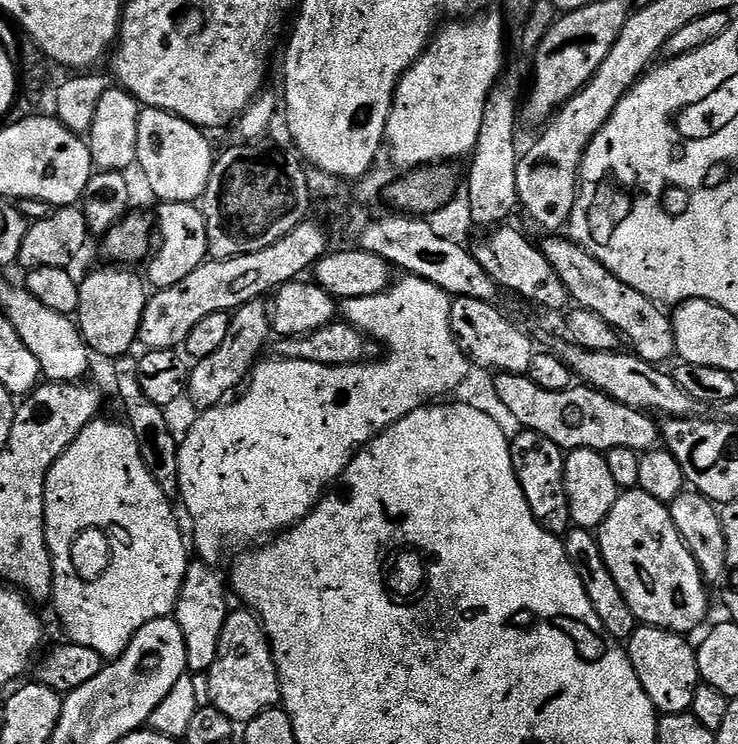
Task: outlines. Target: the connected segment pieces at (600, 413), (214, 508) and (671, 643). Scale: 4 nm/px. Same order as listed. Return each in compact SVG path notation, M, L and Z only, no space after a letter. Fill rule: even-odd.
M513 372L499 373L495 381L502 406L518 418L522 428L550 438L559 448L589 448L601 454L615 448L629 448L643 454L655 449L661 439L657 421L652 421L655 419L649 413L628 408L587 386L573 386L561 392L542 390L527 374L516 376Z
M404 274L399 278L401 280L397 284L396 281L389 283L387 290L384 292L379 292L366 298L350 298L343 301L342 304L343 319L352 324L353 327L363 331L365 335L372 337L373 340L382 346L384 353L379 358L369 360L367 363L350 365L320 365L314 362L281 358L273 358L274 360L268 361L265 359L263 363L252 369L246 387L235 397L237 400L233 404L225 403L223 406L203 409L197 415L200 417L189 426L188 433L185 434L184 438L182 436L177 450L178 500L184 503L184 508L188 511L189 518L192 519L192 540L196 543L195 555L203 560L205 564L219 565L219 560L231 548L240 550L253 542L260 542L265 538L275 537L283 532L284 529L297 524L299 520L304 520L315 508L321 496L340 479L349 460L352 459L357 450L363 448L365 444L369 444L373 437L380 432L386 431L394 422L406 418L406 414L425 407L425 405L435 401L437 398L447 397L444 396L447 392L455 393L462 386L463 379L468 374L470 361L461 352L459 344L456 343L456 335L453 334L450 326L450 310L452 309L453 297L449 296L448 293L441 290L438 286L434 286L417 276Z
M640 626L626 642L630 666L634 674L638 674L642 690L646 690L657 713L665 716L688 712L694 702L694 690L702 682L696 661L696 648L688 640L691 639L679 632Z

